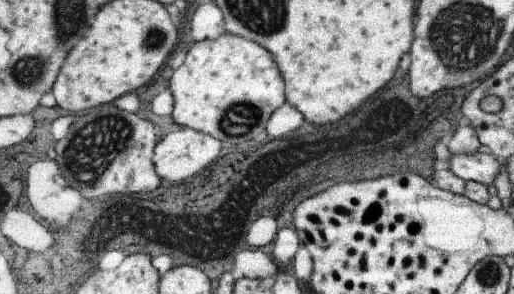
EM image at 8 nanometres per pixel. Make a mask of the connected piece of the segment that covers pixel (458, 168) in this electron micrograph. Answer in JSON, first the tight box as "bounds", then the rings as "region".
{"bounds":[446,152,498,187],"region":[[[477,152],[472,155],[456,154],[450,156],[446,167],[462,181],[473,181],[487,187],[498,175],[498,164],[492,155],[488,156]]]}

